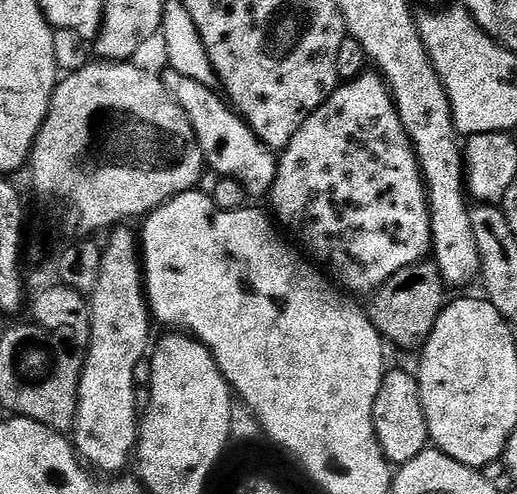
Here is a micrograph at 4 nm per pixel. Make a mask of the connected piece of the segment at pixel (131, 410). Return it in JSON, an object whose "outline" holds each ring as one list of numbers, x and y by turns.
{"outline":[[124,224,115,227,107,235,108,243,105,241,102,246,102,268,98,272,98,284,94,284,90,295,92,331,86,343,88,355,85,353,82,358,76,424,70,431,76,453,93,471,104,476,119,475,138,445,136,369,149,353,148,337,154,327,148,296,144,293,138,234,128,228]]}

